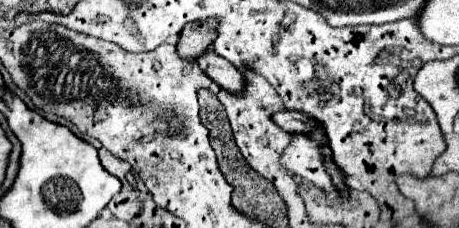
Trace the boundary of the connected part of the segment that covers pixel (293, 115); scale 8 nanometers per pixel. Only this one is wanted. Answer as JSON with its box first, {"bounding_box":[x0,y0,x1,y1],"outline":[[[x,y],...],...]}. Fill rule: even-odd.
{"bounding_box":[274,111,318,135],"outline":[[[280,111],[274,115],[274,123],[278,123],[288,133],[304,133],[304,135],[312,133],[318,127],[316,119],[298,111]]]}

